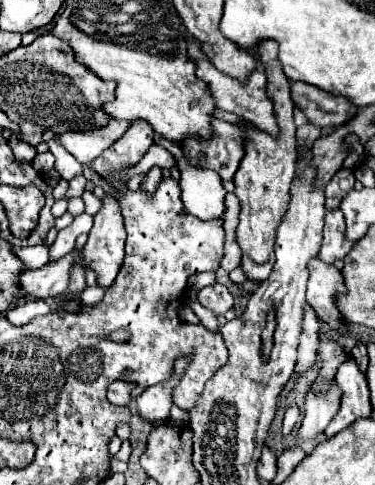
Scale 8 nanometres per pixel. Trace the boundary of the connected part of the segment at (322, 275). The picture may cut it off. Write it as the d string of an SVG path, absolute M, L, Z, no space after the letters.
M319 257L309 261L307 271L309 271L307 303L315 309L315 313L321 319L325 319L333 329L339 331L341 323L345 321L335 307L335 295L339 291L345 291L341 271L335 265L319 261Z

